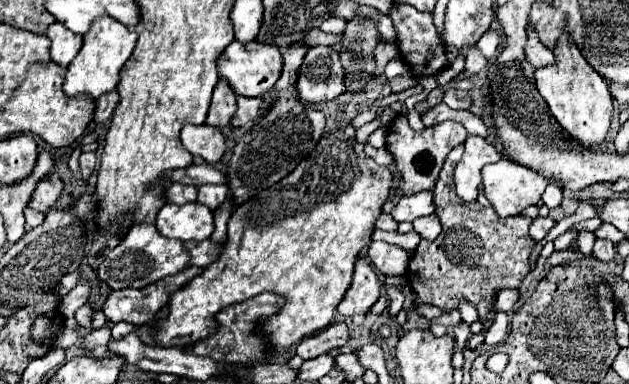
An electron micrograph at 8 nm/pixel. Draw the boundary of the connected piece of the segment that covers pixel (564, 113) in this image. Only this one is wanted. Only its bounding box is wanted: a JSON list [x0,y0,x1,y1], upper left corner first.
[533,29,613,147]

